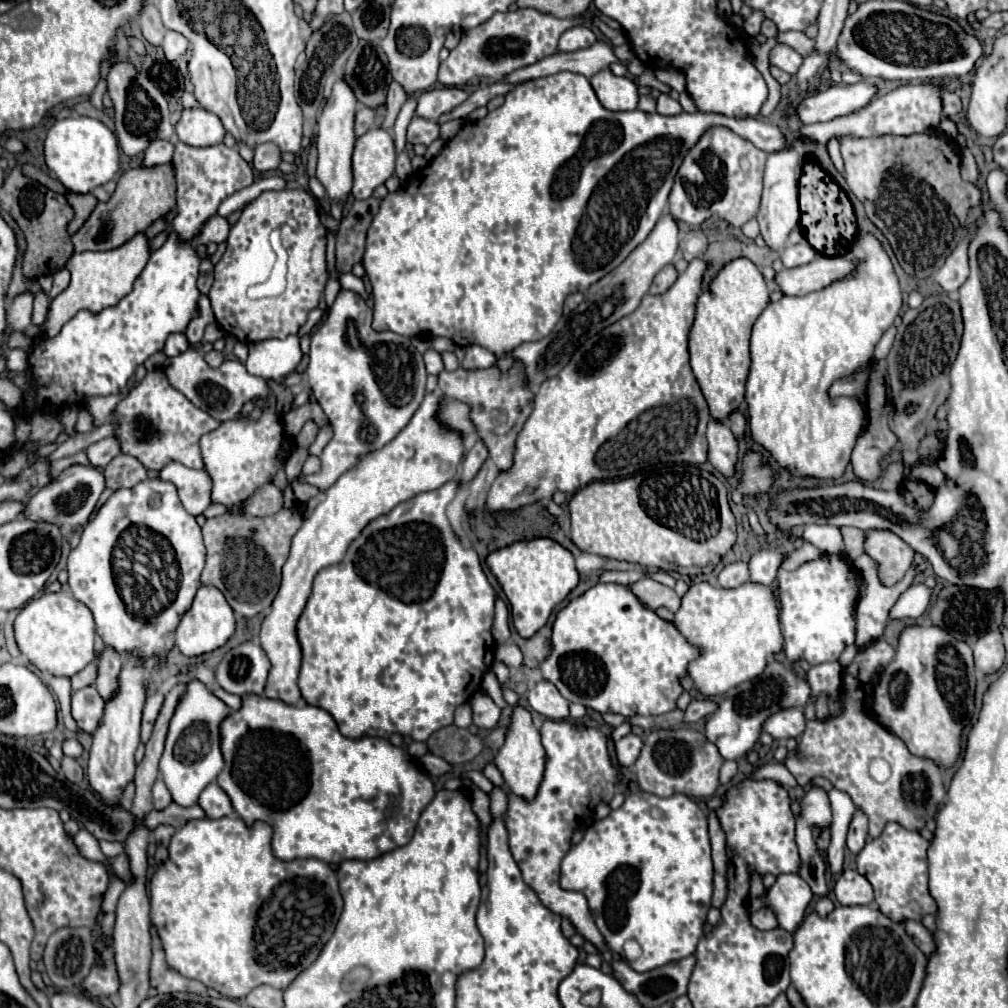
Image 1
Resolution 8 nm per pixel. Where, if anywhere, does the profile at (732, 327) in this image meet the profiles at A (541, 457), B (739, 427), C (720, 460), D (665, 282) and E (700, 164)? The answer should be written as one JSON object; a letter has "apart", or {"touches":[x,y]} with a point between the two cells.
{"A":{"touches":[689,359]},"B":{"touches":[733,412]},"C":{"touches":[719,420]},"D":"apart","E":"apart"}

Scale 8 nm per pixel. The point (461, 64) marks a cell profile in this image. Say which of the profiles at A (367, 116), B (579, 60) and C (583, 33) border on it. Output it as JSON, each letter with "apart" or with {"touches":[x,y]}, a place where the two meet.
{"A":"apart","B":{"touches":[531,64]},"C":{"touches":[565,31]}}

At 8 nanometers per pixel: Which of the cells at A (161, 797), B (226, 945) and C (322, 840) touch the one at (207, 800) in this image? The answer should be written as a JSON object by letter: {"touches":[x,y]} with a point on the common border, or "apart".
{"A":"apart","B":{"touches":[220,817]},"C":{"touches":[227,796]}}

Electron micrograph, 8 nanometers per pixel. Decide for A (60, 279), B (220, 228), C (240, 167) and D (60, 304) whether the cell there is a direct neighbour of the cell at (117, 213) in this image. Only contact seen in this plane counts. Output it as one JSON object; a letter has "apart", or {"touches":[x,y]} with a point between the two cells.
{"A":"apart","B":"apart","C":{"touches":[176,184]},"D":{"touches":[110,249]}}

